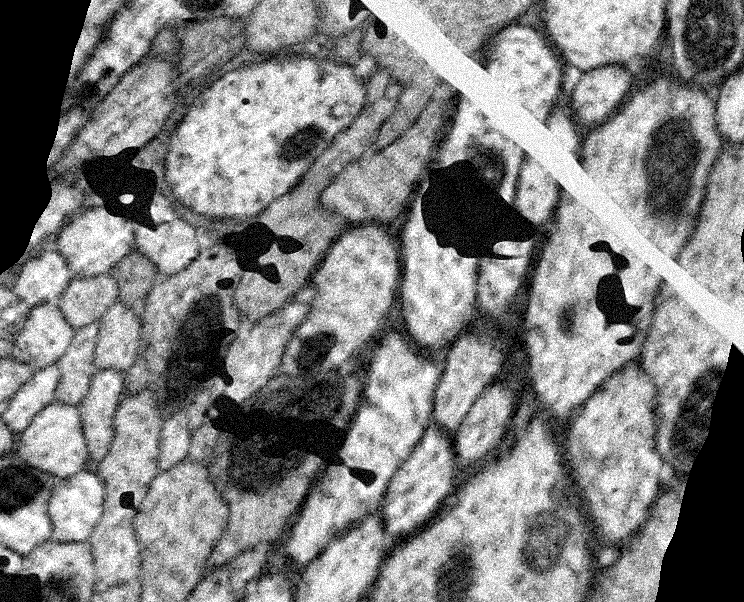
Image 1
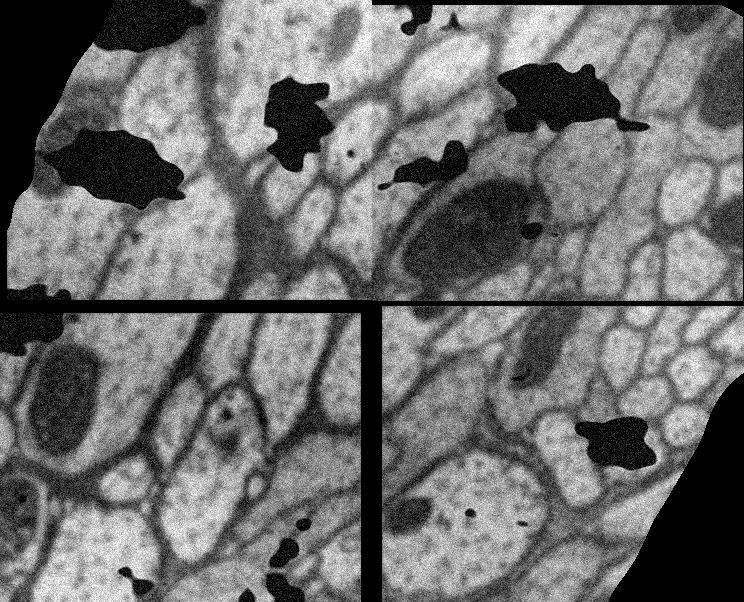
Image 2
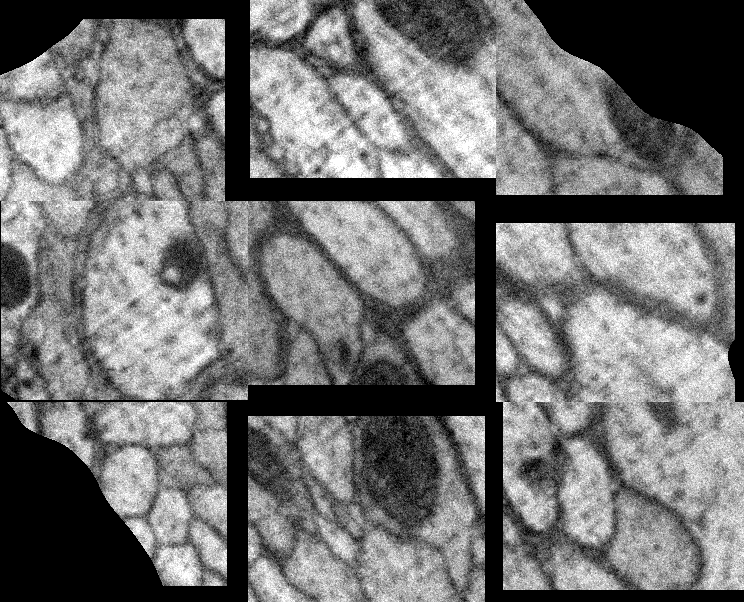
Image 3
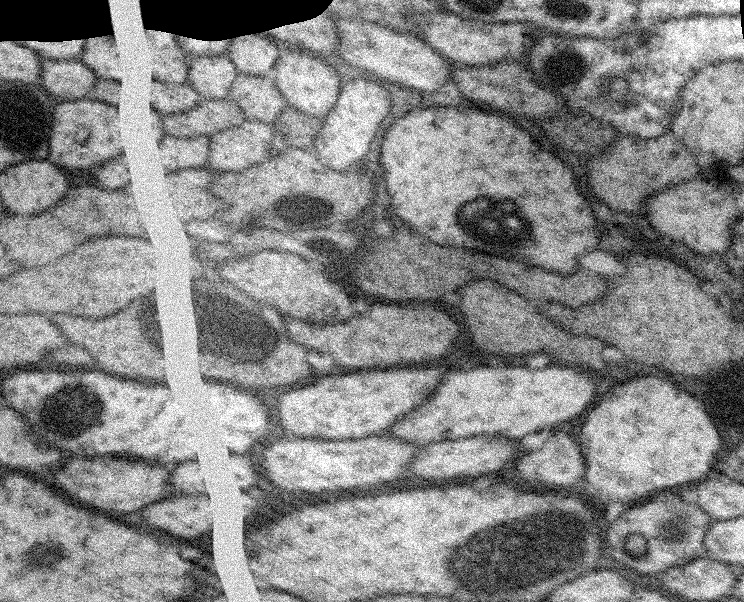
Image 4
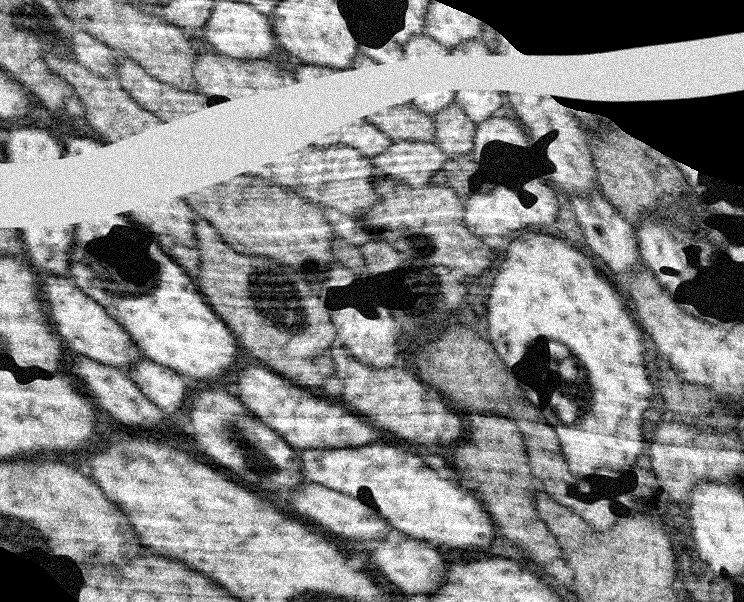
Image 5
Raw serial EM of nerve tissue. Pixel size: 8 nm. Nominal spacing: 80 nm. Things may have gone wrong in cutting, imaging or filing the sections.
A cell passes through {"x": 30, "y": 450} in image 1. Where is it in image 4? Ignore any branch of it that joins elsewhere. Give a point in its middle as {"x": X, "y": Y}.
{"x": 111, "y": 133}

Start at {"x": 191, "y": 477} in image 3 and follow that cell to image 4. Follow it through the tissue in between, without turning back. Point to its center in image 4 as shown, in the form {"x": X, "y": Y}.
{"x": 293, "y": 129}

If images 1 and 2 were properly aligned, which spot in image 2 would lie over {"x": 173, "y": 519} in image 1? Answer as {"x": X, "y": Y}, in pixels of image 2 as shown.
{"x": 598, "y": 163}

